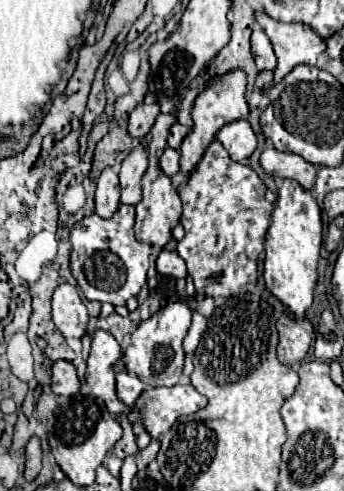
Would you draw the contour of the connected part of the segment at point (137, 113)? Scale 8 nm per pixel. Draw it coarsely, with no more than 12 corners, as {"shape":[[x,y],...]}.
{"shape":[[143,103],[129,115],[129,135],[149,135],[159,105]]}

